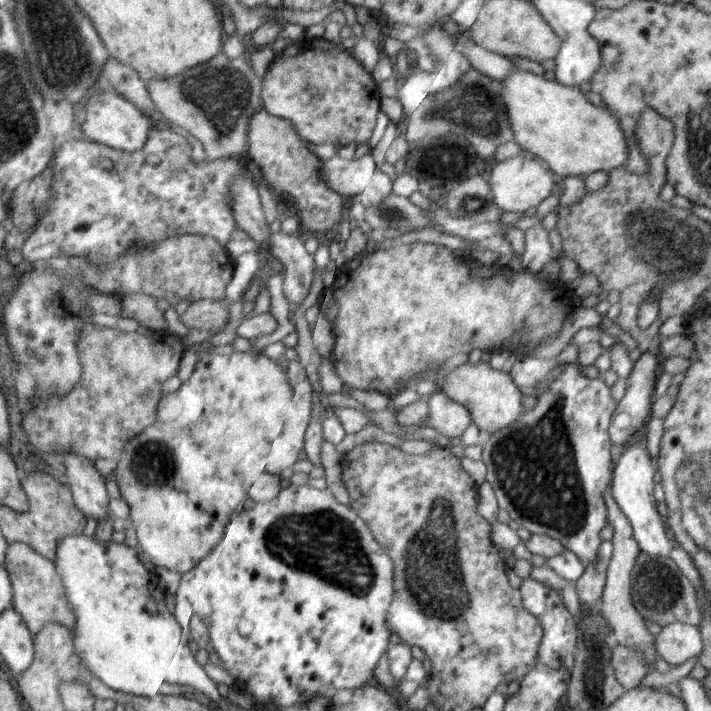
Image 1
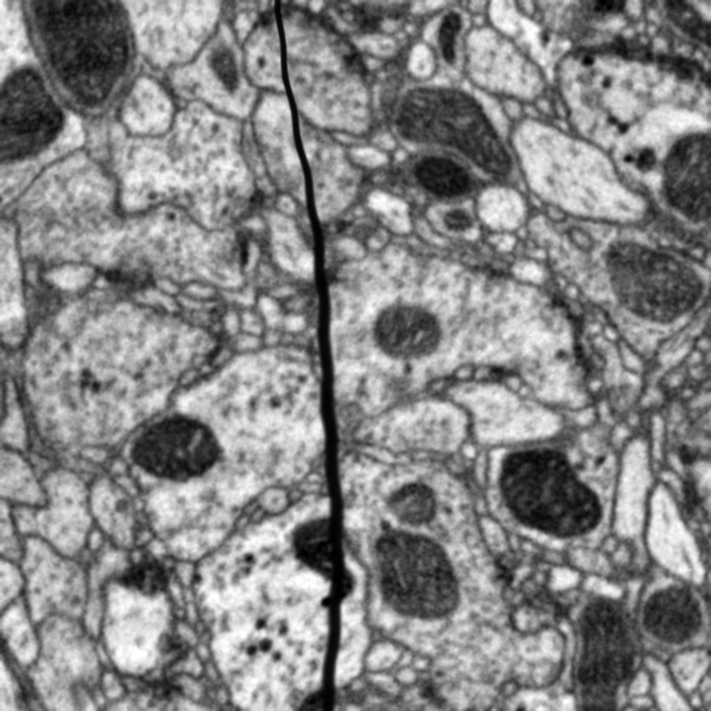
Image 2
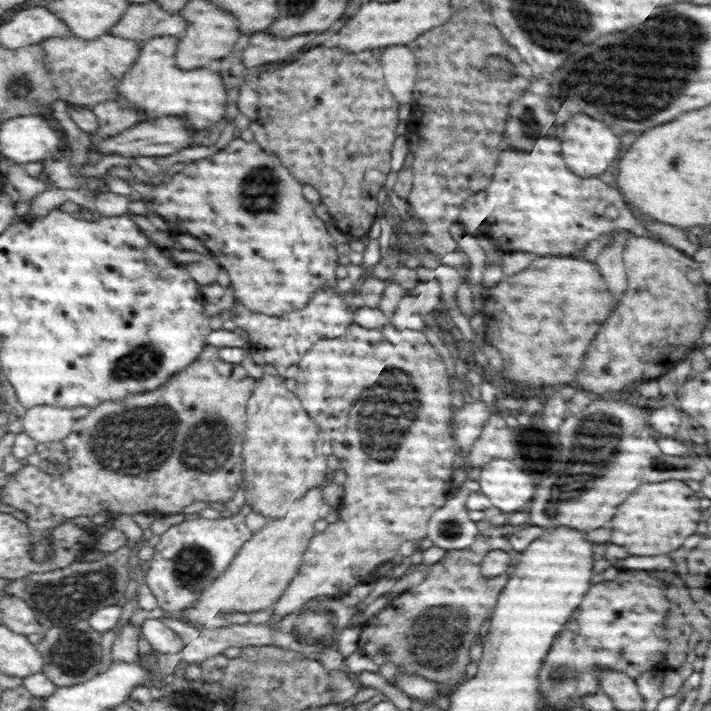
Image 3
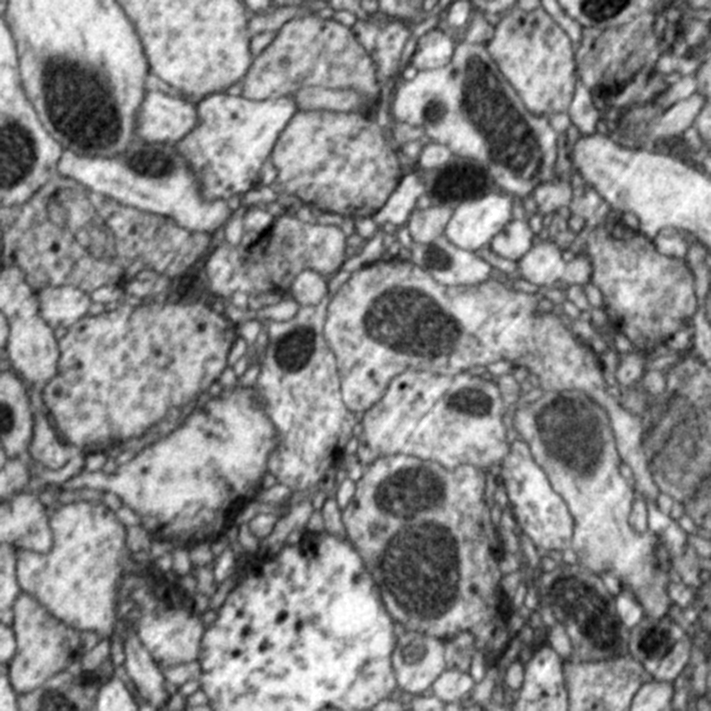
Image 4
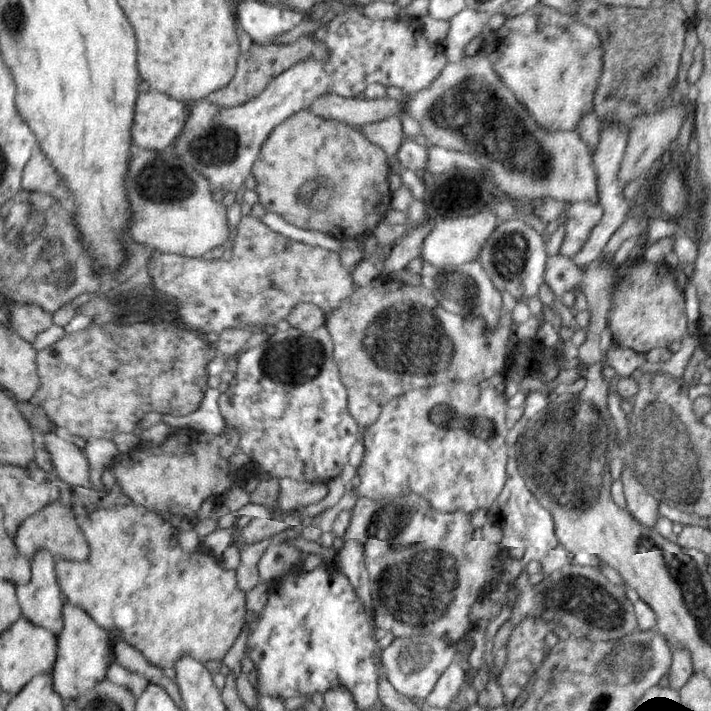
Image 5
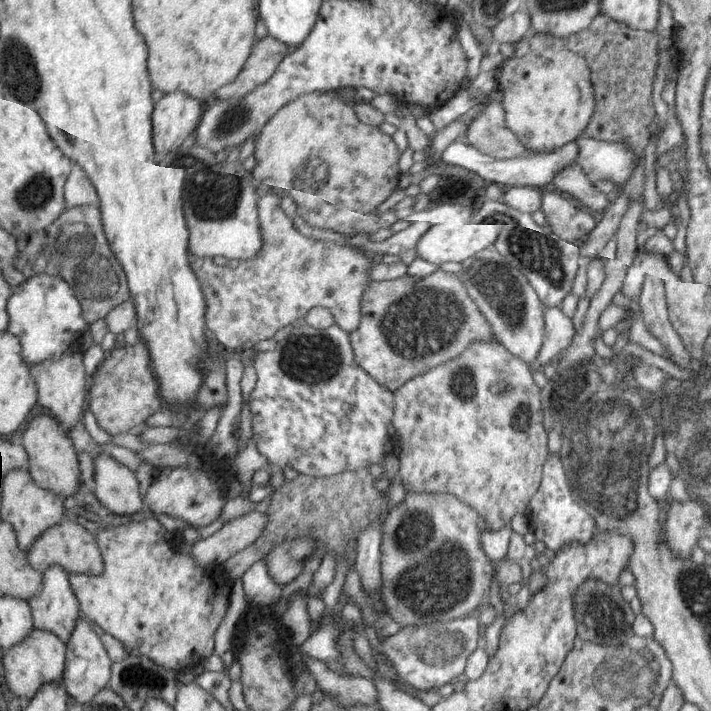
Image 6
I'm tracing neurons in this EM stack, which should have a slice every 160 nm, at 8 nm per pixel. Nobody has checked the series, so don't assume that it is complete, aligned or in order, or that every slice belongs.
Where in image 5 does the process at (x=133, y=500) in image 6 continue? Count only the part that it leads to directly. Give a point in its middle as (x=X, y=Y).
(x=72, y=463)

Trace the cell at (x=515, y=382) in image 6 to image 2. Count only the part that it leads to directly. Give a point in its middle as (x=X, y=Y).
(x=428, y=425)

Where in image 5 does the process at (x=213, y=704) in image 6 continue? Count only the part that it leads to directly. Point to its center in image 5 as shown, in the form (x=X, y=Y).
(x=205, y=702)

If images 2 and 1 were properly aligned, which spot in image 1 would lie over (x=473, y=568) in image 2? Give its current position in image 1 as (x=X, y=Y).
(x=481, y=561)

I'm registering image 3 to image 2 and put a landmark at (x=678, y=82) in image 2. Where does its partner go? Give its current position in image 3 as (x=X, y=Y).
(x=662, y=659)

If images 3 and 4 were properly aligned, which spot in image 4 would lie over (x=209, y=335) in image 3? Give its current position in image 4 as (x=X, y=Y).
(x=323, y=505)

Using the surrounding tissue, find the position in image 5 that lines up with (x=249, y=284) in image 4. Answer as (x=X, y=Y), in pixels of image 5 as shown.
(x=234, y=304)

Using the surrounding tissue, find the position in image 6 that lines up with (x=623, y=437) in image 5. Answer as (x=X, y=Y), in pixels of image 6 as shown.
(x=659, y=438)

